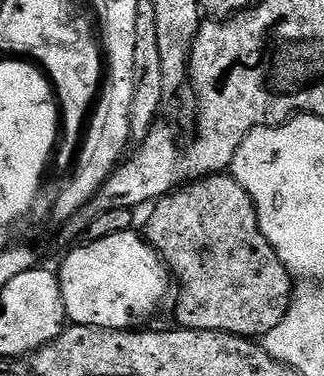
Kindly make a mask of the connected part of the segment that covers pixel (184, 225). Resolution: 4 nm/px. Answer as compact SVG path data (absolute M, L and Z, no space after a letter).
M229 172L213 173L210 177L191 181L153 202L150 211L144 236L162 256L176 282L174 317L181 328L260 339L284 319L292 300L292 278L286 264L258 230L258 208L254 200L233 175Z

